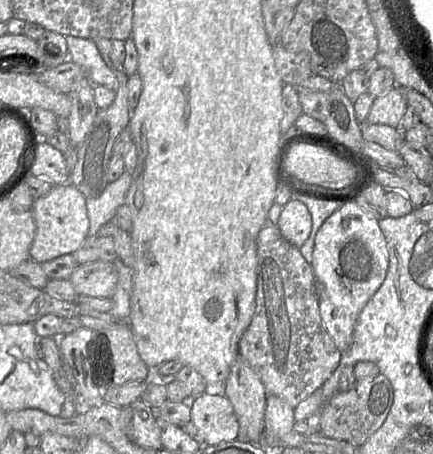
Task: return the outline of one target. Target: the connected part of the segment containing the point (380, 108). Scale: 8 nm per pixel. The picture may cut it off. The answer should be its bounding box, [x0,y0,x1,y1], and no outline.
[366,85,407,129]

